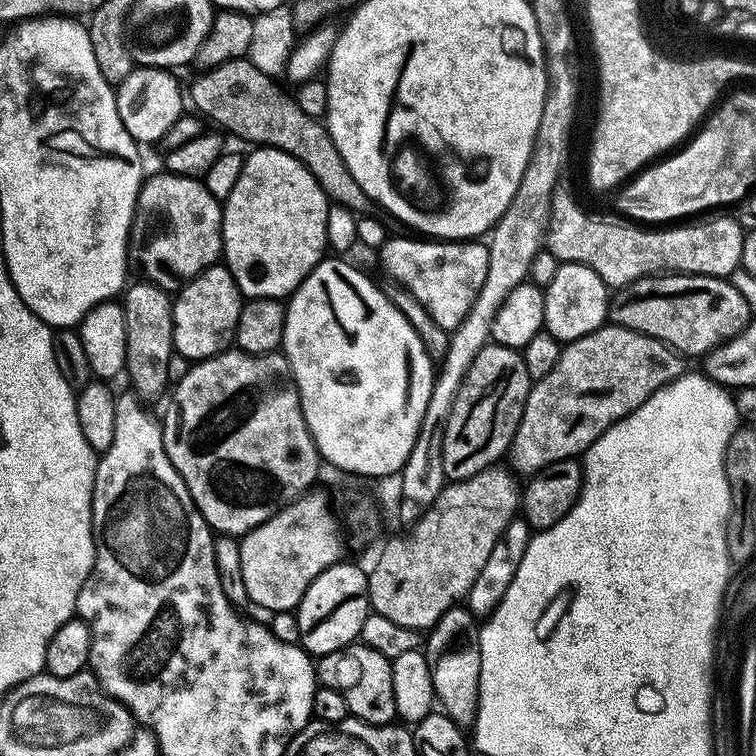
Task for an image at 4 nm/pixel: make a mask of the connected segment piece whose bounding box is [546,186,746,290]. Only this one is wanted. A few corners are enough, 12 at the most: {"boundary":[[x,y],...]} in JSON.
{"boundary":[[552,193],[547,251],[612,290],[653,274],[728,278],[735,215],[641,226]]}

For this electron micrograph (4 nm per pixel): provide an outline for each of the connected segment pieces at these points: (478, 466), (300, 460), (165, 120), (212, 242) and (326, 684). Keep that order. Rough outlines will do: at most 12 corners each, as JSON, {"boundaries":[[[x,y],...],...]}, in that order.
{"boundaries":[[[517,349],[470,362],[442,442],[465,480],[507,453],[534,381]],[[288,359],[193,363],[166,454],[213,533],[315,485]],[[133,67],[115,89],[122,126],[163,141],[186,96],[166,68]],[[167,170],[140,187],[128,258],[179,290],[221,259],[221,201]],[[362,642],[315,661],[349,717],[391,724],[392,662]]]}

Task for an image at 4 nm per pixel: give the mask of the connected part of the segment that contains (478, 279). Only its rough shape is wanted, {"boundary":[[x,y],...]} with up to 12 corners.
{"boundary":[[396,236],[388,280],[446,329],[486,282],[488,245]]}

